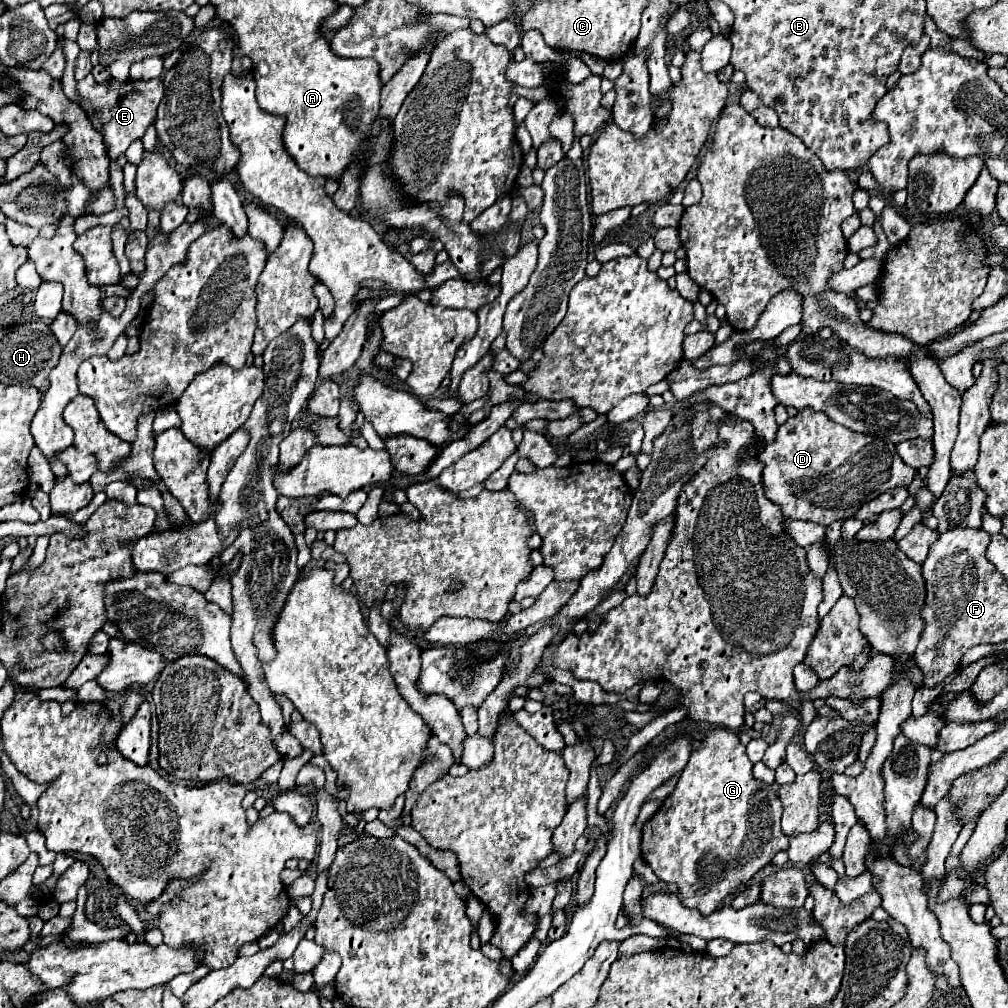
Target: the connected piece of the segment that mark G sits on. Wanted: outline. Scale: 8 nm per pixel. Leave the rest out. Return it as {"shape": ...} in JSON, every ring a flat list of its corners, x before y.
{"shape":[[727,728,711,730,701,740,701,746,691,754,691,760,671,796,663,800,657,814,643,826,643,860,659,880,679,884,683,906,695,906,703,914,711,914,731,892,739,890,741,884,747,884,761,868,765,868,777,852,789,848,789,838,781,830,783,810,779,796,769,784,753,778,751,768,753,762,745,754,739,732]]}

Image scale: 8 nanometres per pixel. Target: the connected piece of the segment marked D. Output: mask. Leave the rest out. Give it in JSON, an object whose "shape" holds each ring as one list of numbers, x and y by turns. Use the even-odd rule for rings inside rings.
{"shape":[[811,408,797,412,783,426,779,426,775,440,759,452,759,460,765,464,763,468,765,494,771,502,775,502,783,510,783,516,791,520,809,520,821,526,829,526,835,520,851,518,863,504,867,504,869,500,877,498,887,490,899,486,907,488,917,474,917,470,907,466,897,454,895,446,885,438,857,434,837,422,831,422,827,414,813,412]]}

